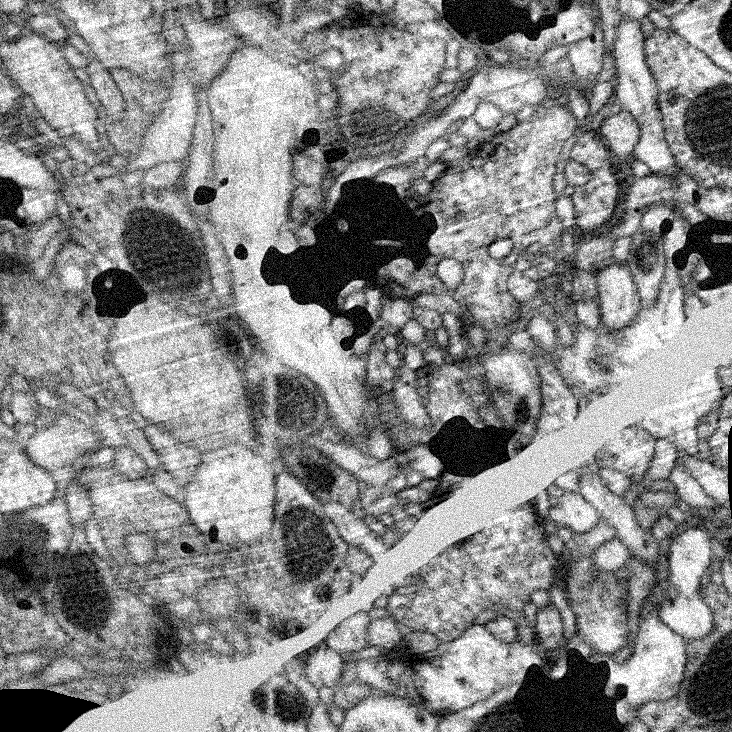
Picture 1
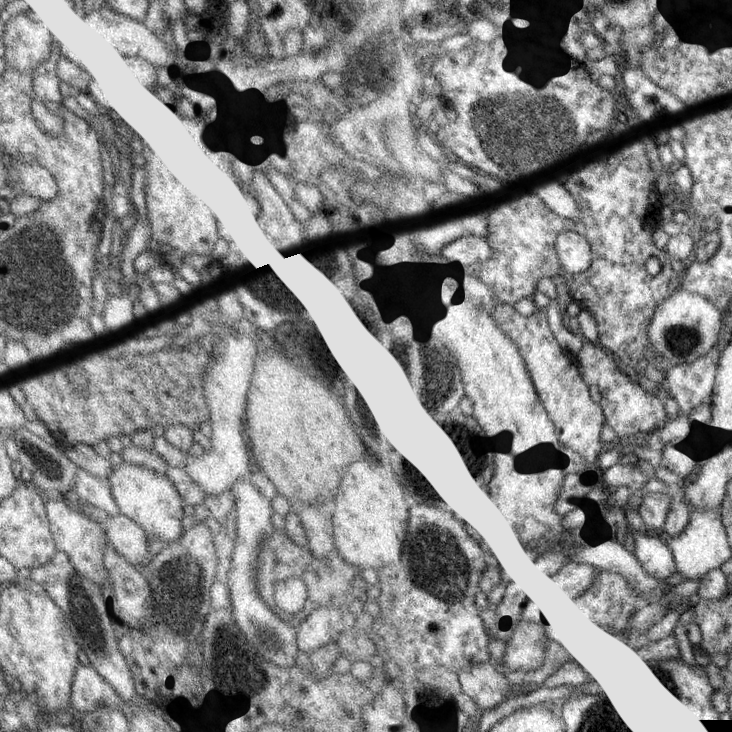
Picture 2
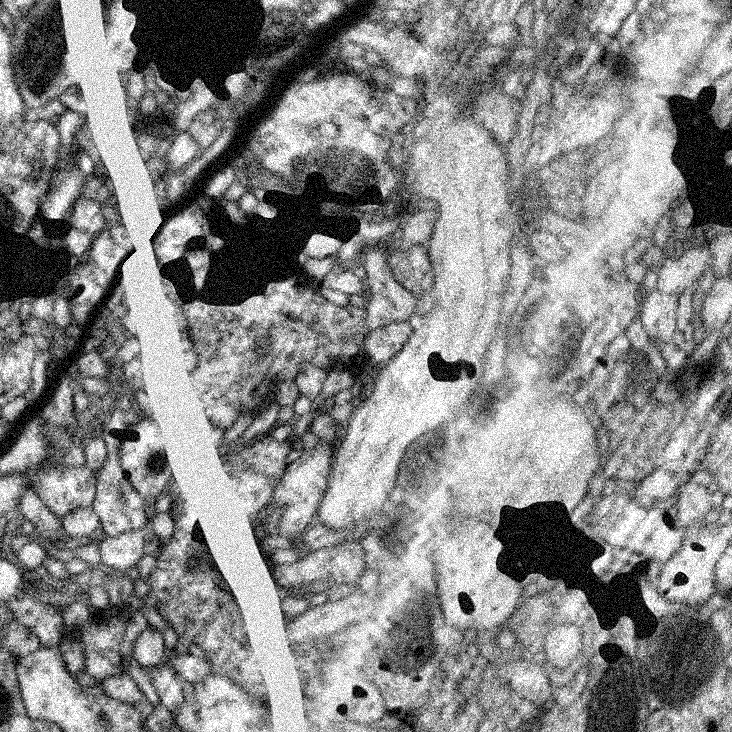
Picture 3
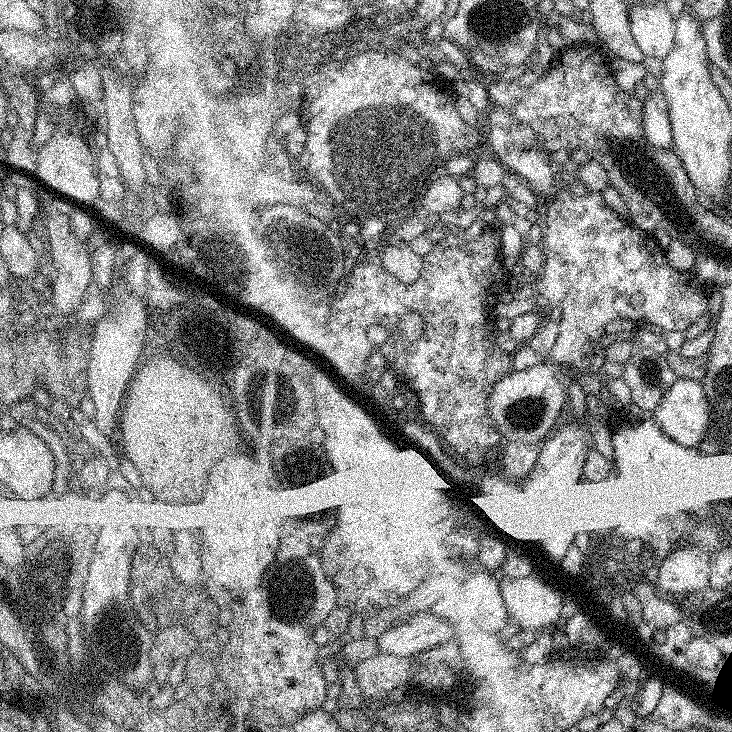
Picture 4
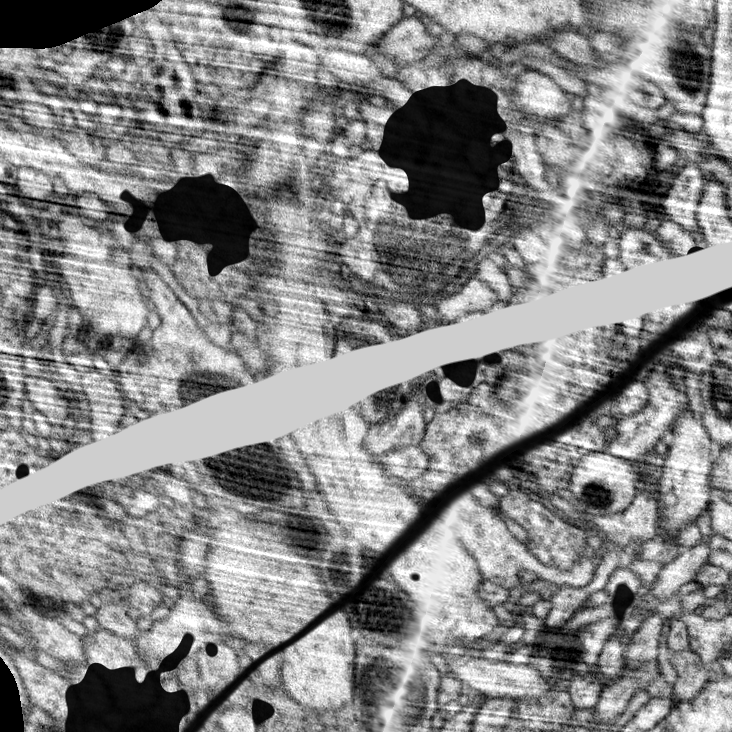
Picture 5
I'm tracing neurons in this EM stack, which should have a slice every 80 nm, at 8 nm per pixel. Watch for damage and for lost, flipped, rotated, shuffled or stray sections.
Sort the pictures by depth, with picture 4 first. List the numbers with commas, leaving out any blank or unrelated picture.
4, 2, 5, 3, 1

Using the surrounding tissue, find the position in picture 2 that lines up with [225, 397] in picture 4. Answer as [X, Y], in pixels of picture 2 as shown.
[340, 406]

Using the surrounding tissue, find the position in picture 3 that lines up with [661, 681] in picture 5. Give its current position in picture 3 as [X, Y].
[101, 660]

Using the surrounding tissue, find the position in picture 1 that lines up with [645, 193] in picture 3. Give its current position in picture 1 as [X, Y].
[53, 97]

